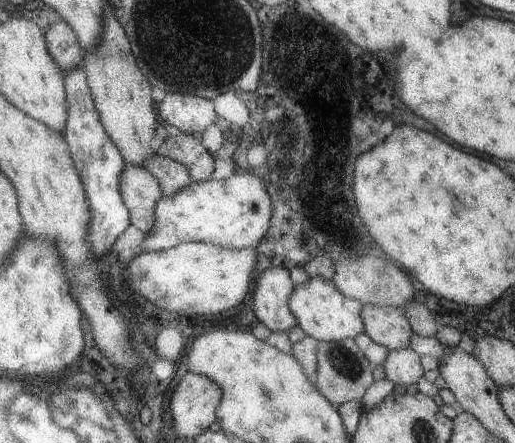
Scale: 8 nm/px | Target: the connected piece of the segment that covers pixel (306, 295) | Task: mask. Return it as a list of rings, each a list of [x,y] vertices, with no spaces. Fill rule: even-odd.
[[[314,276],[296,285],[290,305],[306,335],[315,337],[319,342],[355,339],[365,332],[363,301],[344,295],[334,281],[324,277]]]

